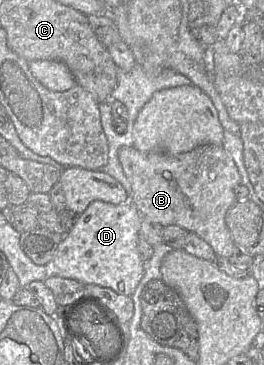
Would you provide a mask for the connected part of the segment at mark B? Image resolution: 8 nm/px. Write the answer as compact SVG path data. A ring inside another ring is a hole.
M201 145L178 155L164 151L141 152L134 146L123 146L119 149L118 158L131 183L130 202L143 218L163 227L180 226L206 241L216 256L231 257L235 243L225 217L228 209L237 202L235 188L242 179L223 145Z

